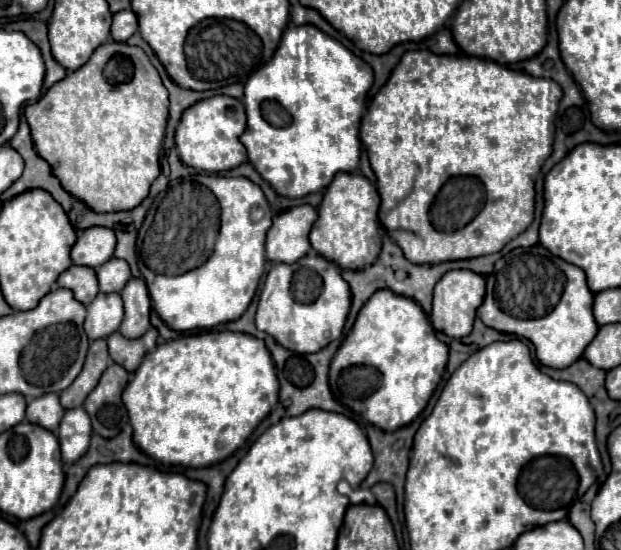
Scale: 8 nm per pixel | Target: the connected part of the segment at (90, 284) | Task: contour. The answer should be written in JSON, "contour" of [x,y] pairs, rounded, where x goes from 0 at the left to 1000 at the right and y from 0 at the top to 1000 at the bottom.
{"contour":[[[114,484],[108,487],[92,516],[98,524],[111,524],[121,538],[121,545],[127,545],[130,553],[147,553],[150,542],[156,538],[159,531],[159,520],[156,520],[156,502],[153,502],[153,491],[150,487],[137,487],[137,484]]]}

